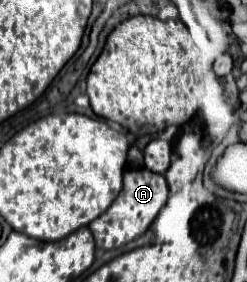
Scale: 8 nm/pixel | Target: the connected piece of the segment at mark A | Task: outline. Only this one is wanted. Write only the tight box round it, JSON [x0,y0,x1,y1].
[89,167,167,249]

